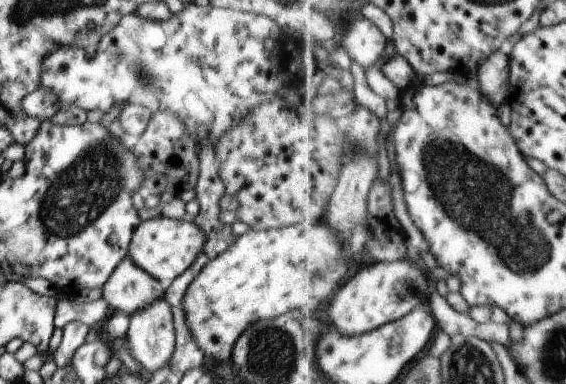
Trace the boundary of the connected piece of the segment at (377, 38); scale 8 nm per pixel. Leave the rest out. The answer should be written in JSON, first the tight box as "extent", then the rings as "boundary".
{"extent":[339,18,389,69],"boundary":[[[365,18],[352,25],[339,41],[349,50],[353,60],[367,69],[382,63],[389,39],[377,22]]]}

